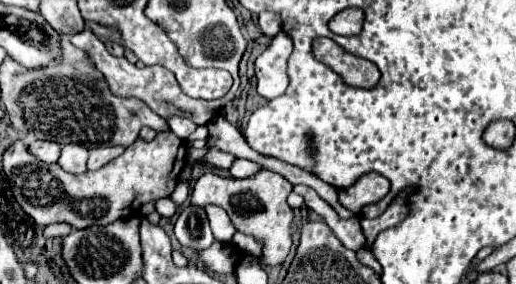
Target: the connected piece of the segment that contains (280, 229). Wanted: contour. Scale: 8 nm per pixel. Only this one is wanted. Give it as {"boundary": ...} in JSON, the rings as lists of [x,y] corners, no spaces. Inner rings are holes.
{"boundary":[[[260,169],[248,179],[234,179],[234,177],[222,177],[218,173],[206,173],[202,175],[190,195],[192,205],[218,205],[228,215],[230,221],[236,225],[238,231],[252,235],[264,243],[262,249],[262,261],[266,265],[282,265],[290,247],[292,247],[292,209],[286,203],[288,193],[292,191],[292,185],[278,173]]]}

